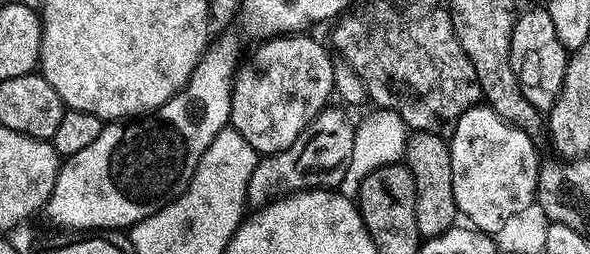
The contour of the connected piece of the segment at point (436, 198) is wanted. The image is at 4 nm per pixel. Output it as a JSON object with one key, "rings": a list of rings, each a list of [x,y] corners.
{"rings":[[[414,132],[407,139],[404,163],[412,174],[416,190],[416,230],[423,238],[443,236],[455,227],[460,213],[452,194],[452,158],[450,145],[445,139],[431,132]]]}

